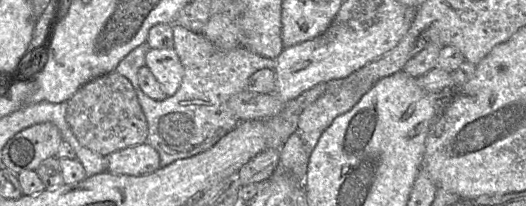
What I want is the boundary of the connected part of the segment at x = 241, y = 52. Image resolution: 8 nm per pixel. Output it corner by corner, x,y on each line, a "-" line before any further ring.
172,24
174,46
183,66
183,79
177,92
164,100
147,96
138,83
138,71
145,66
150,46
143,43
125,56
115,72
132,84
146,117
148,136
146,143
159,154
161,166
187,159
214,146
229,133
240,120
229,108
229,99
246,89
249,77
258,70
275,70
276,59
266,58
245,48
224,50
216,47
202,34
192,32
179,24

